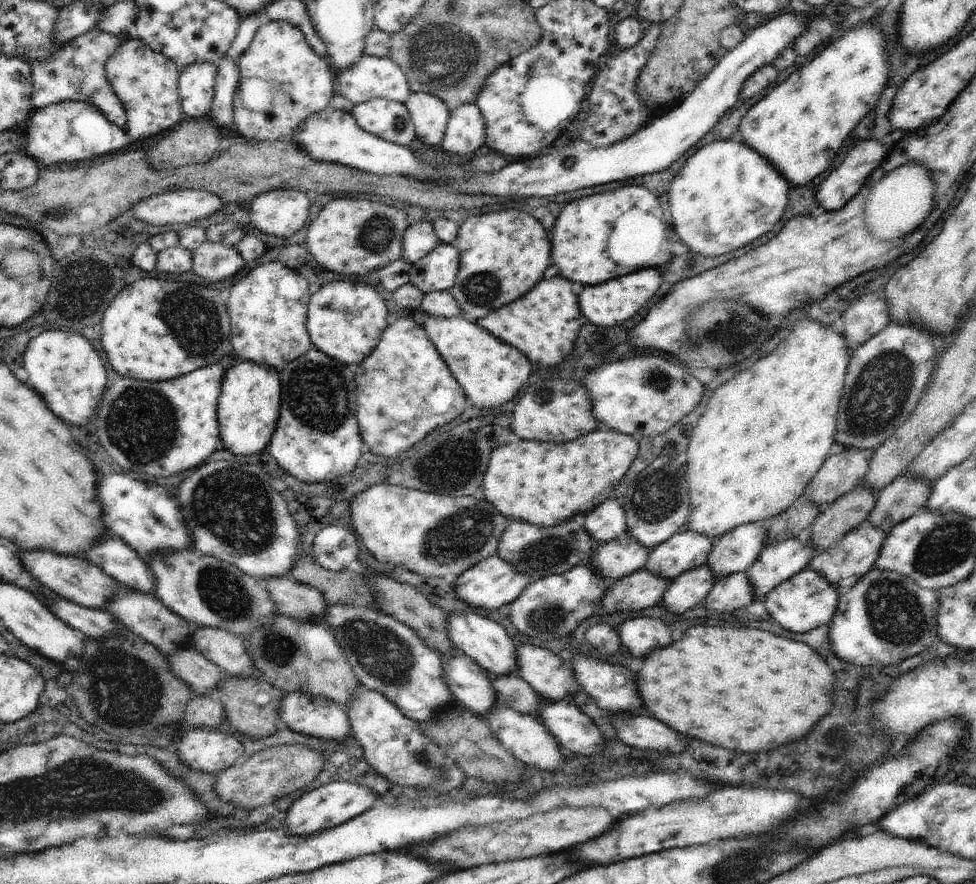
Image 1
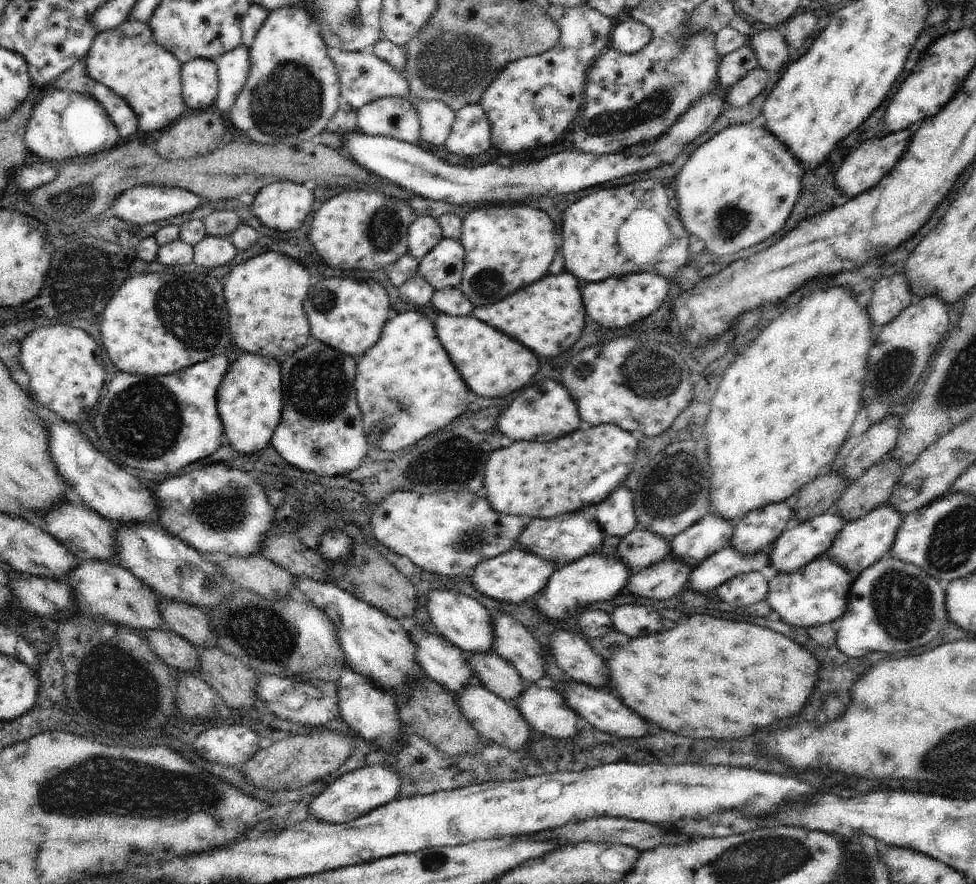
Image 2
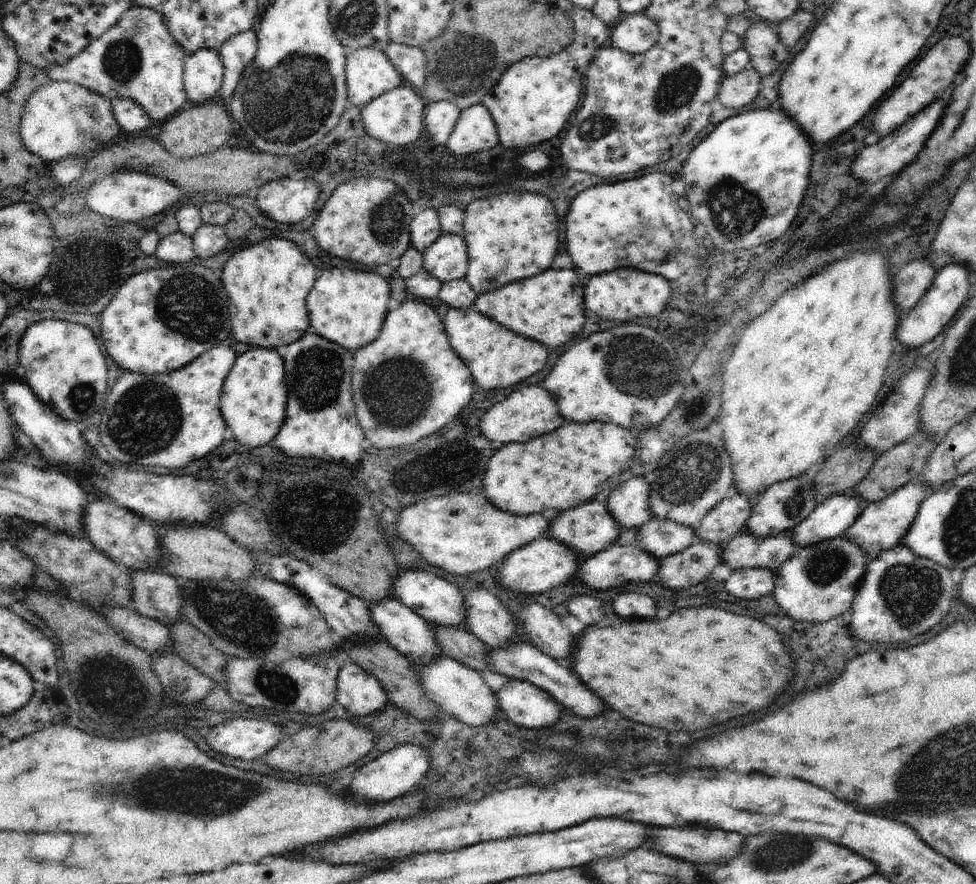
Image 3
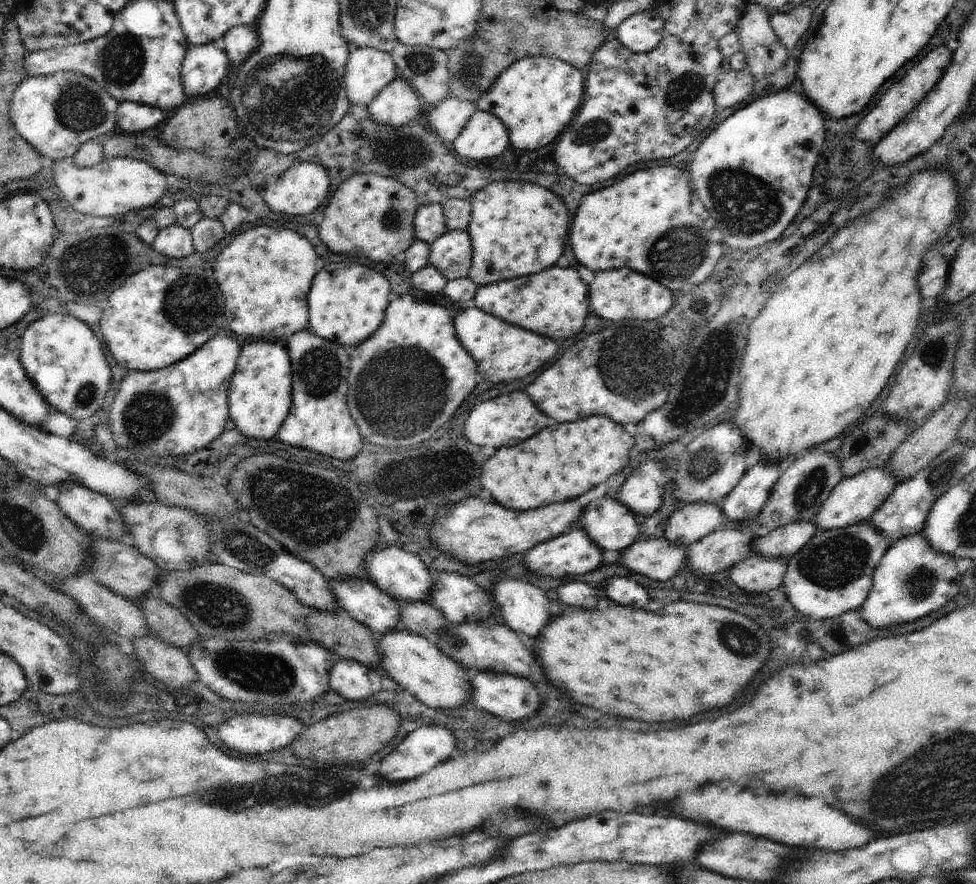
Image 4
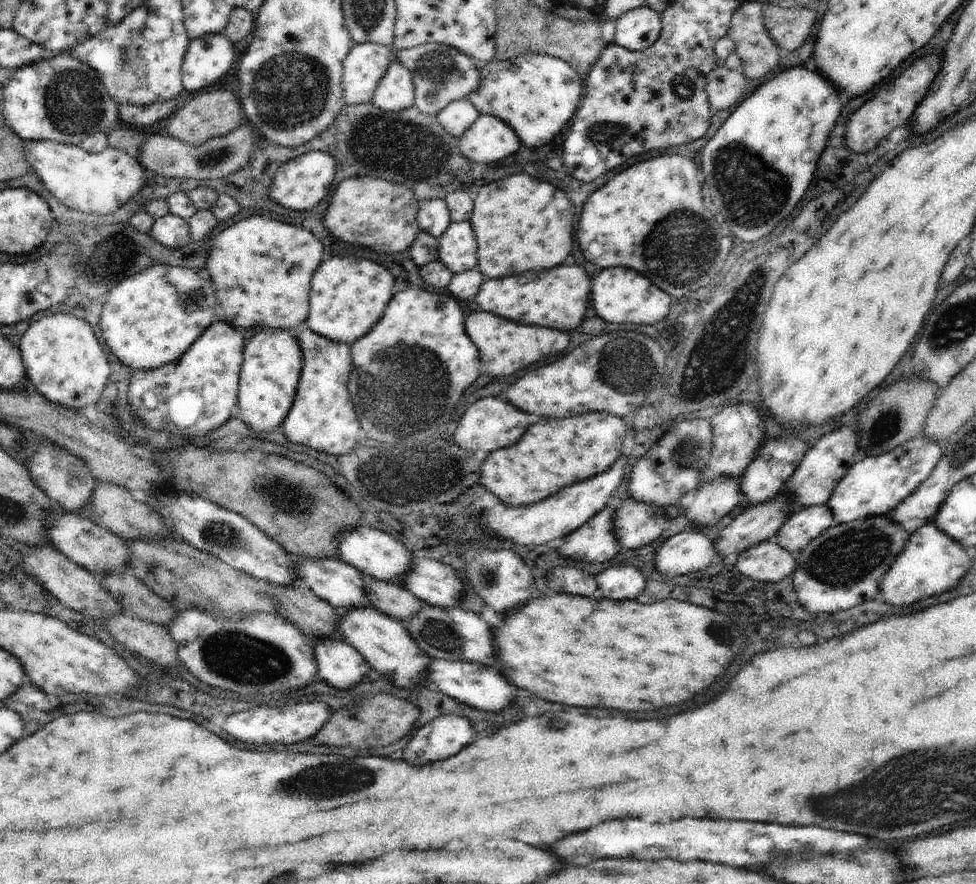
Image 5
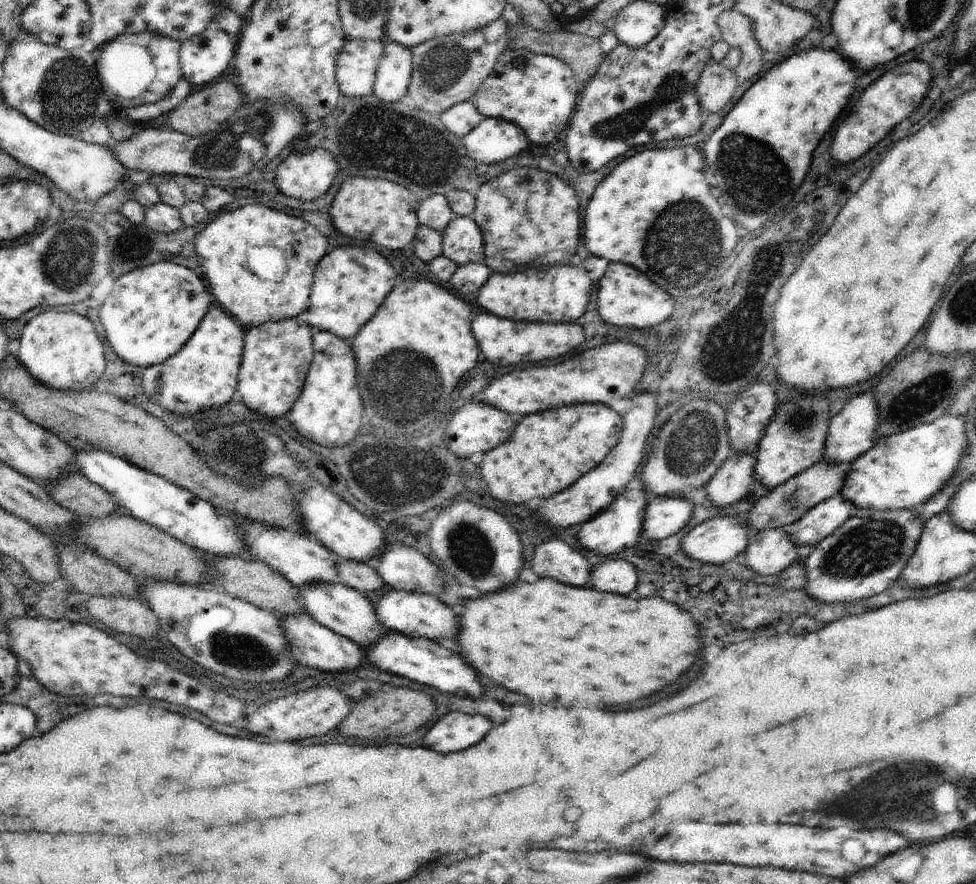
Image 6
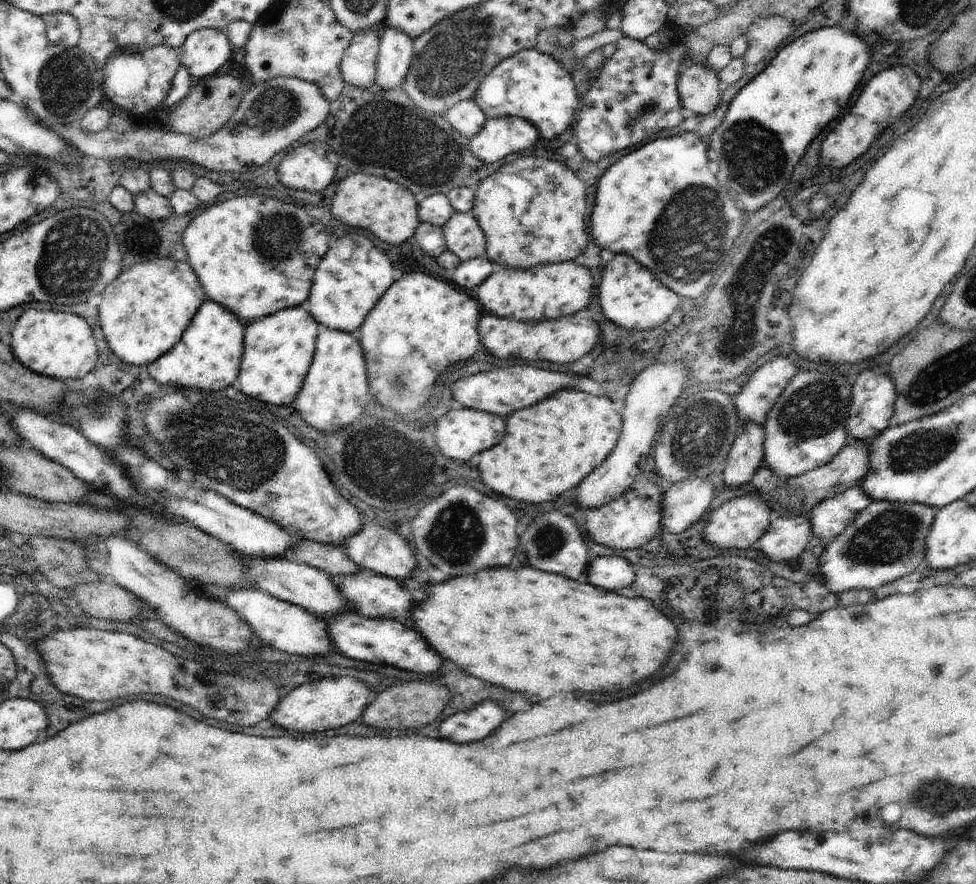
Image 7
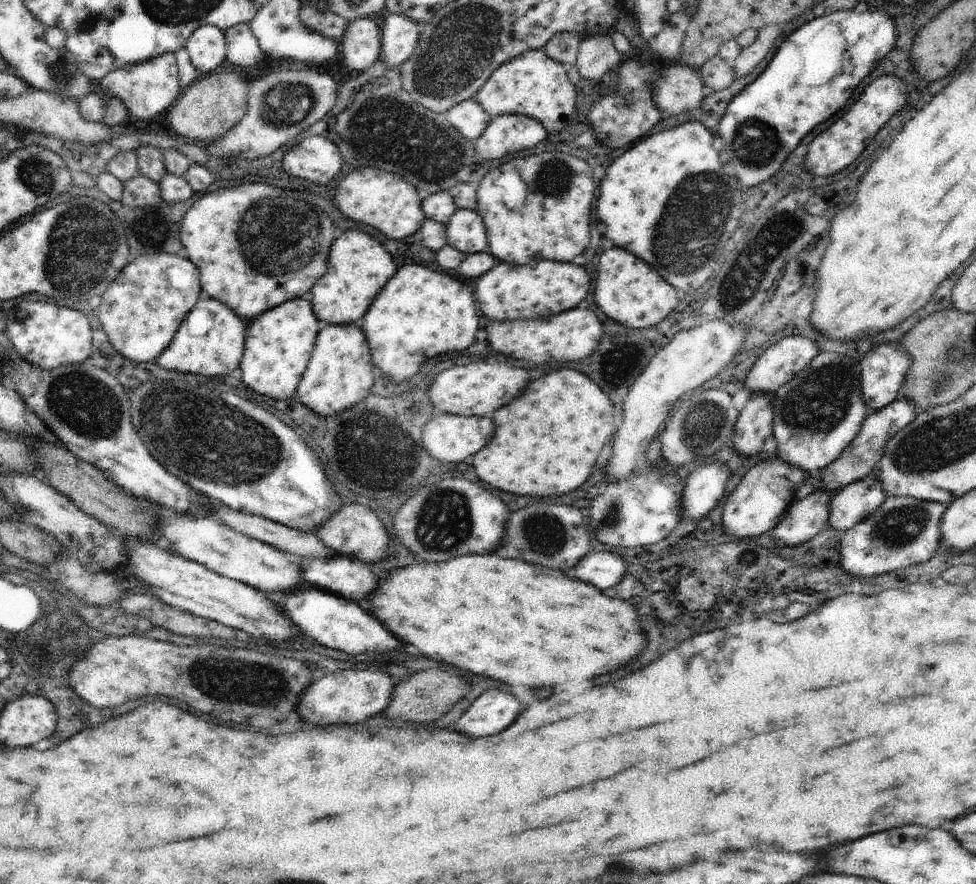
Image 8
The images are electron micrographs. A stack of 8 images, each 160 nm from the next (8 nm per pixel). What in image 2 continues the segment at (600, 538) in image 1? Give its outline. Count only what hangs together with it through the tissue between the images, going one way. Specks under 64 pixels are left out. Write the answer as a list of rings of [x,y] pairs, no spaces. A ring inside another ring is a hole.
[[[620,485],[601,503],[596,504],[596,520],[610,536],[624,538],[638,528],[631,491]]]

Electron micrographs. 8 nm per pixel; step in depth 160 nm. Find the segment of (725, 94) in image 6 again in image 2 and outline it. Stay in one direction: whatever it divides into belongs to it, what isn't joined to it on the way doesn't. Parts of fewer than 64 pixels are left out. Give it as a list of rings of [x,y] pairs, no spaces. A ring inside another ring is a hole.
[[[757,66],[728,89],[726,105],[744,106],[747,102],[750,102],[764,86],[767,86],[770,75],[771,73],[768,70]]]

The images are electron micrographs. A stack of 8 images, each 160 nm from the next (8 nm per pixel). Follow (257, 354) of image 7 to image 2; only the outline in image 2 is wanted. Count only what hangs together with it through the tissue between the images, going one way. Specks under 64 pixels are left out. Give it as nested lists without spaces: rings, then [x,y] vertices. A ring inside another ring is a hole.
[[[242,353],[234,363],[230,363],[217,394],[217,411],[228,442],[238,452],[254,454],[264,450],[271,442],[272,435],[281,421],[283,396],[281,391],[280,364],[275,359]]]

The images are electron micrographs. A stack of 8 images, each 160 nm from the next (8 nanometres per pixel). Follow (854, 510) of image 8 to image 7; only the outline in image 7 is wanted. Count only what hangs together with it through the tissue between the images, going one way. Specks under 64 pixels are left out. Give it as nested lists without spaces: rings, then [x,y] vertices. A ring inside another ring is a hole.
[[[858,484],[823,500],[808,516],[813,536],[831,541],[844,532],[872,501]]]

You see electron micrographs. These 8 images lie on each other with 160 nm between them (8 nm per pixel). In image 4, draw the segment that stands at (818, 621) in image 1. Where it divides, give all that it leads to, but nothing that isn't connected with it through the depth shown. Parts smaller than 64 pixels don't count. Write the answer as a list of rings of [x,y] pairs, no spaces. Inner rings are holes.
[[[867,522],[858,523],[843,529],[819,532],[814,535],[787,563],[783,578],[782,590],[788,600],[798,609],[806,620],[821,621],[827,618],[836,618],[848,611],[860,608],[872,586],[872,576],[877,564],[881,563],[884,553],[894,542],[882,533],[879,533]]]

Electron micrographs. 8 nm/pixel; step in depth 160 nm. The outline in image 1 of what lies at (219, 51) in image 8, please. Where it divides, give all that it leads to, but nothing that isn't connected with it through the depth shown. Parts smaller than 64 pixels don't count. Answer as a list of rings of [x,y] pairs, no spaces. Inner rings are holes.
[[[198,61],[181,71],[179,95],[183,112],[188,117],[200,118],[210,115],[217,67],[216,63]]]

